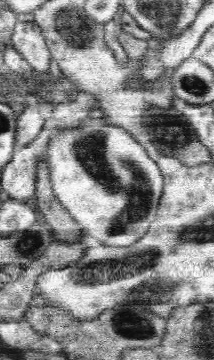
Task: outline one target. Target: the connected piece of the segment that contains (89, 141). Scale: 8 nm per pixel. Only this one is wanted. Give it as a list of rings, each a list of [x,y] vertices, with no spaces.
[[[87,117],[72,127],[59,127],[51,131],[44,154],[54,195],[79,223],[83,234],[95,236],[106,245],[126,247],[147,232],[157,216],[166,180],[157,161],[127,129],[109,123],[105,117]]]

